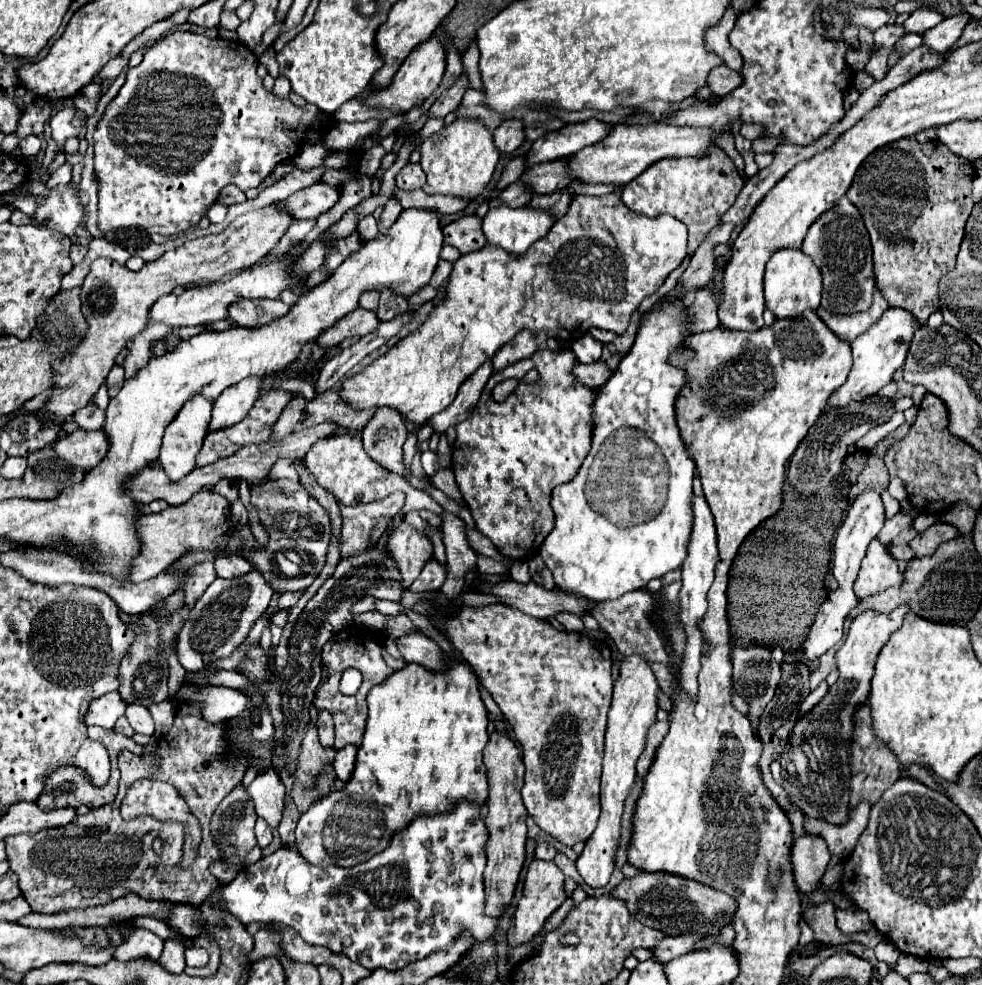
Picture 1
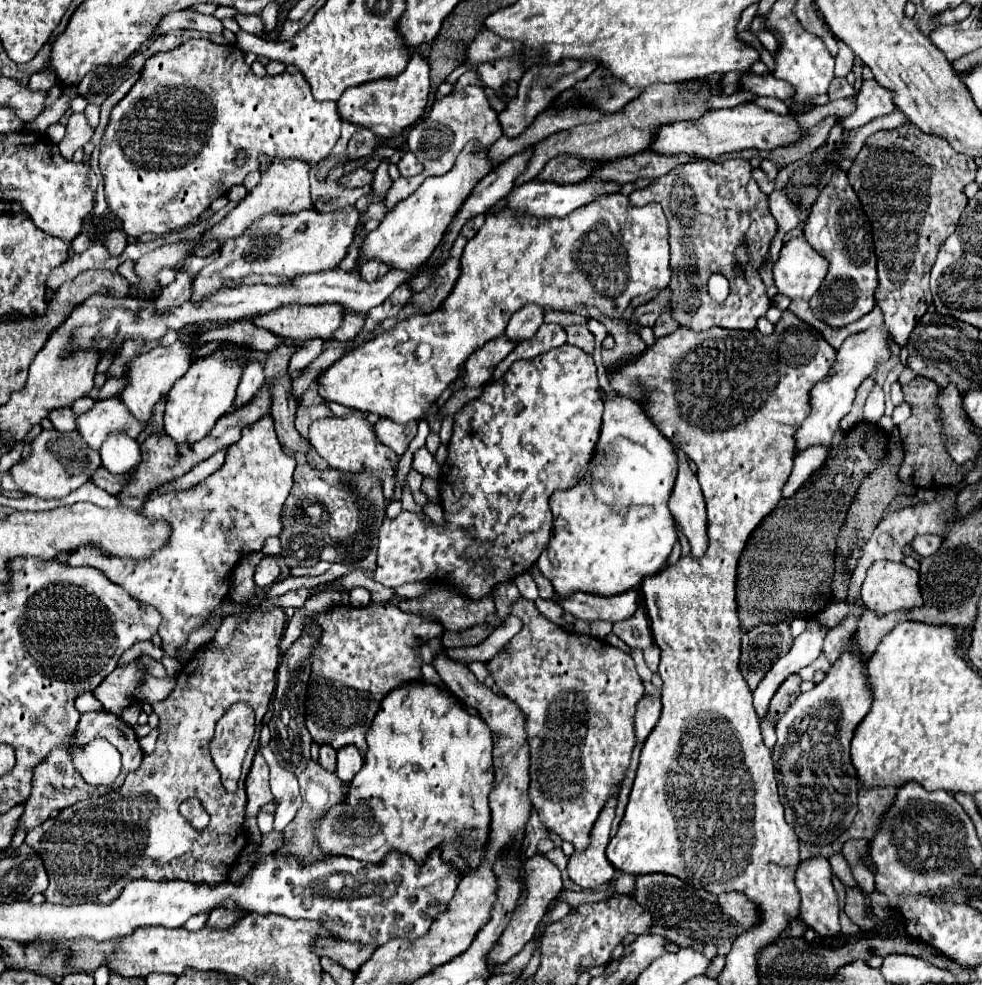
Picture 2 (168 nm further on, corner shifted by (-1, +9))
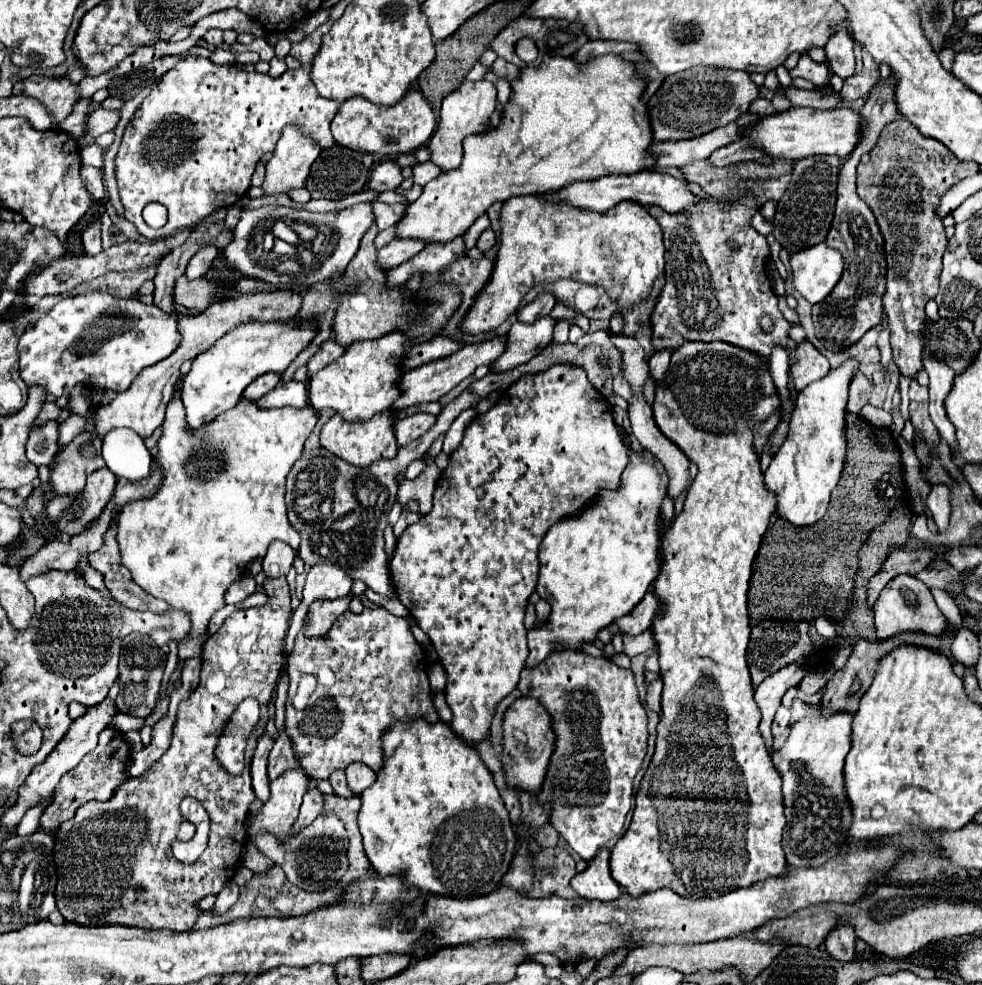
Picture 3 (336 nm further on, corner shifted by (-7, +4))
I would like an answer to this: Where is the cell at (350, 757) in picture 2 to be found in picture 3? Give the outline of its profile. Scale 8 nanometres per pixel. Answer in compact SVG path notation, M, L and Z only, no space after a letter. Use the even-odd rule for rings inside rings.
M357 762L349 764L349 768L345 768L345 774L347 774L347 784L355 794L361 794L377 778L371 768L365 768L365 764L357 764Z

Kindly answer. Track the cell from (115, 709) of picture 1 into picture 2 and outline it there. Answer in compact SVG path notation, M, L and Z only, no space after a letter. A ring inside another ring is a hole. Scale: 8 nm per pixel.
M83 693L75 699L75 707L79 713L89 713L89 711L101 711L103 707L99 707L99 703L95 703L93 693Z

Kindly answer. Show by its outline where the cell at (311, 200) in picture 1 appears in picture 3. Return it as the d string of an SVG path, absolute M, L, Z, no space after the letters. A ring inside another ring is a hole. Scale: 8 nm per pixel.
M387 160L387 162L375 164L371 172L371 180L367 182L367 188L375 192L385 192L385 190L395 190L401 182L403 182L403 176L399 172L399 166Z

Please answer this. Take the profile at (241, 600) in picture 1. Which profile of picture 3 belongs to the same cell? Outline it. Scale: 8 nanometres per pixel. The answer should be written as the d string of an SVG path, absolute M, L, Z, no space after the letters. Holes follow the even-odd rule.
M275 540L265 558L263 558L263 572L267 578L281 578L281 576L287 576L287 572L291 570L291 564L293 564L293 558L295 558L295 552L293 548L289 548L289 544L283 544L279 540Z

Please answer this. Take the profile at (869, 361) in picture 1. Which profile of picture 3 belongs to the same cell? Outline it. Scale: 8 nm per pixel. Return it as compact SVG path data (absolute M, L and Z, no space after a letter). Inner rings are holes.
M847 358L841 366L833 368L823 380L809 384L799 392L797 404L791 412L789 432L781 448L773 454L773 460L765 472L765 484L779 498L777 512L793 526L811 526L827 510L829 496L839 484L845 456L847 456L847 398L853 374L859 372L857 358Z

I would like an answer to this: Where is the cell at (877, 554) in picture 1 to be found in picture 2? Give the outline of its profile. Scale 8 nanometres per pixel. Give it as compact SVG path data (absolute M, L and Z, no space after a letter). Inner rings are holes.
M875 561L867 571L861 597L867 609L877 615L921 607L923 597L919 591L919 573L905 563Z

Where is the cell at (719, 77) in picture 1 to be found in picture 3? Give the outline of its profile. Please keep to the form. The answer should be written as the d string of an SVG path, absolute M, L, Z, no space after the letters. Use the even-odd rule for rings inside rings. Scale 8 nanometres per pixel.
M795 86L791 88L777 88L775 90L779 96L785 96L793 106L807 106L813 110L829 110L835 108L841 100L841 96L835 94L821 94L815 90L799 90Z

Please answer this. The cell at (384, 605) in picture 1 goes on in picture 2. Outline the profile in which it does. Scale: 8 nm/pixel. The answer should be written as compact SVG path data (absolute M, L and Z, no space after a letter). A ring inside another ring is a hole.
M353 587L353 589L349 591L349 603L351 603L353 607L365 607L365 605L369 605L369 601L371 601L371 595L369 595L369 591L363 589L363 587Z

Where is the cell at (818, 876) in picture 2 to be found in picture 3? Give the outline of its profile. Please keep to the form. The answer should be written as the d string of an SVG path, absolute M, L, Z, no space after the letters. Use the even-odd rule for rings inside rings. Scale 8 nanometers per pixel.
M841 924L841 928L833 928L833 932L829 932L829 936L825 938L825 946L827 952L841 960L841 962L849 962L855 958L855 932L851 924Z

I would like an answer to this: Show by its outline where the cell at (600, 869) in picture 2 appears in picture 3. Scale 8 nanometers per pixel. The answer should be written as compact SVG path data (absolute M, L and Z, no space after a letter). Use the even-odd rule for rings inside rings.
M609 850L601 852L589 862L587 870L579 872L571 880L573 890L589 900L615 900L621 896L621 886L611 878L609 870Z

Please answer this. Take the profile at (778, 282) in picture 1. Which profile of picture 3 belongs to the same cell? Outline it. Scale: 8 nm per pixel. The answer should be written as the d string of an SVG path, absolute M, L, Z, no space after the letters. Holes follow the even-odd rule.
M815 244L813 248L805 248L805 252L793 252L791 272L795 290L807 302L817 304L839 282L843 256L827 244Z

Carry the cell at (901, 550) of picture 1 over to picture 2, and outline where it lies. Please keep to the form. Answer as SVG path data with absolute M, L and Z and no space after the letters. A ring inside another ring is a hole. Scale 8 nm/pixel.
M919 535L911 543L911 547L915 549L915 553L921 555L921 557L933 555L941 545L943 545L943 539L937 537L937 535Z

